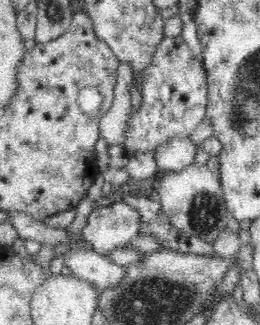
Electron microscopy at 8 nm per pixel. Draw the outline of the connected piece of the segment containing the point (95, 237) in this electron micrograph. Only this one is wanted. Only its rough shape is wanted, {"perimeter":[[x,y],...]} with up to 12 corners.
{"perimeter":[[95,207],[81,236],[105,256],[139,235],[137,210]]}

